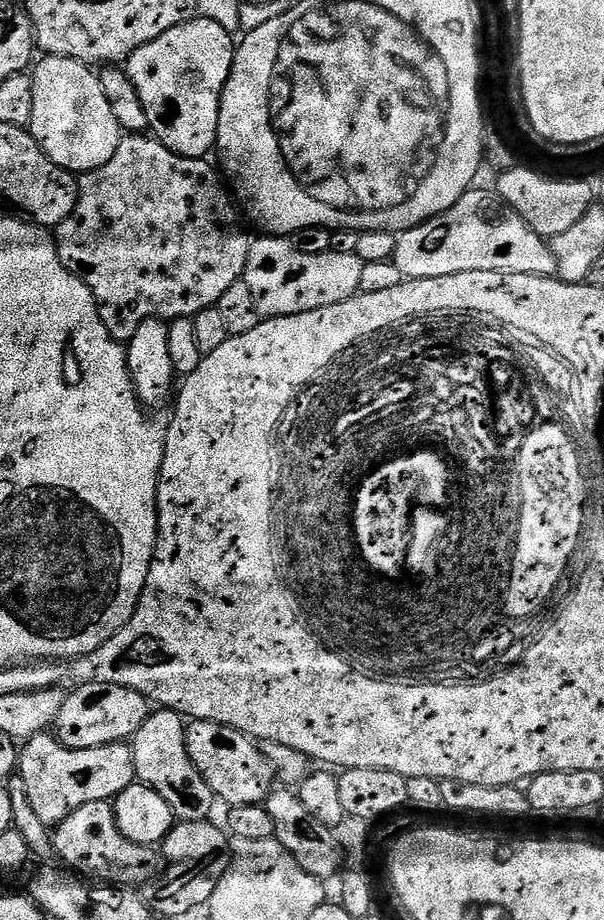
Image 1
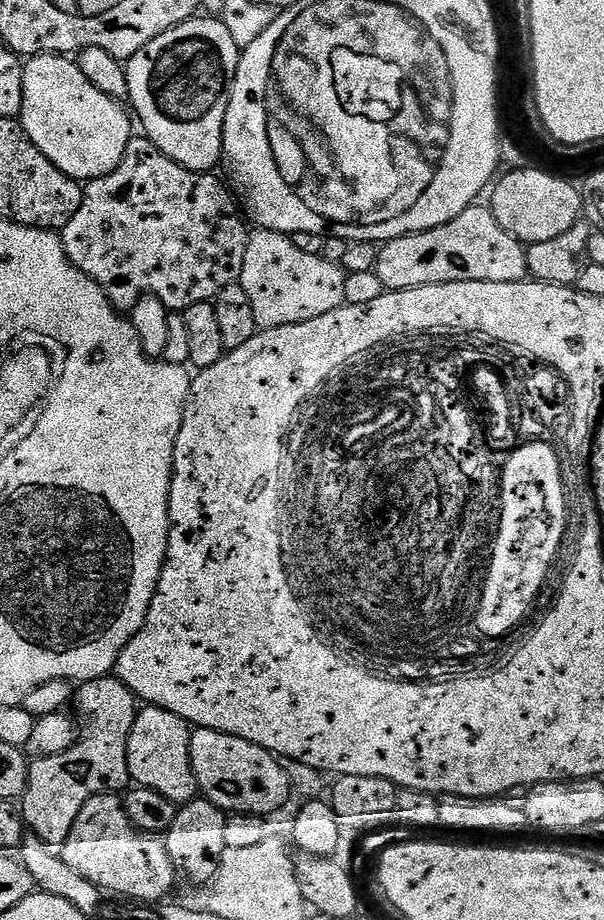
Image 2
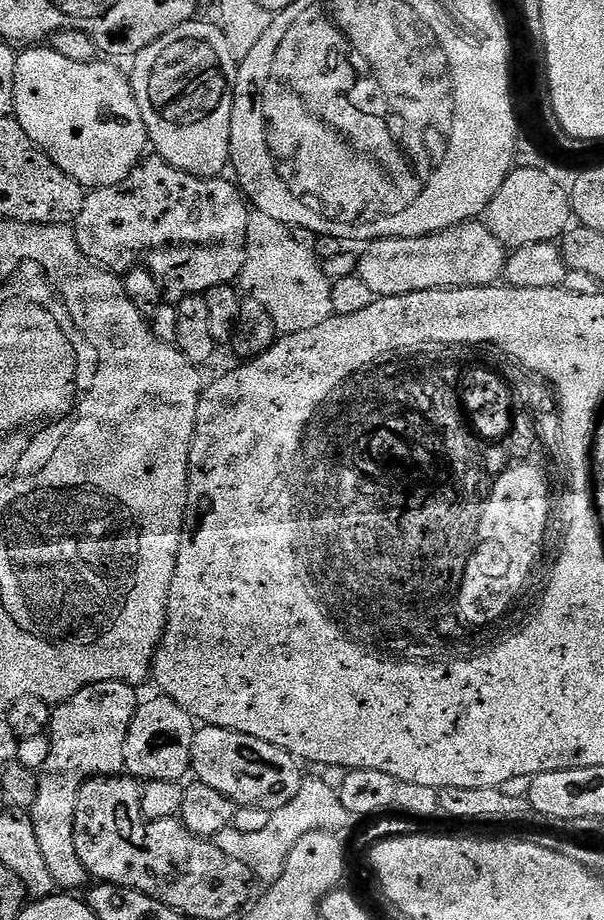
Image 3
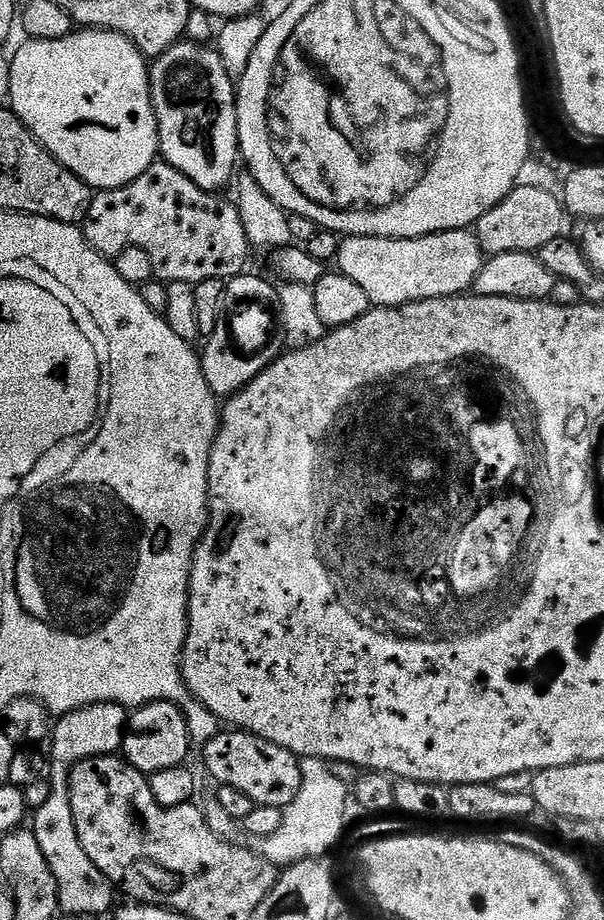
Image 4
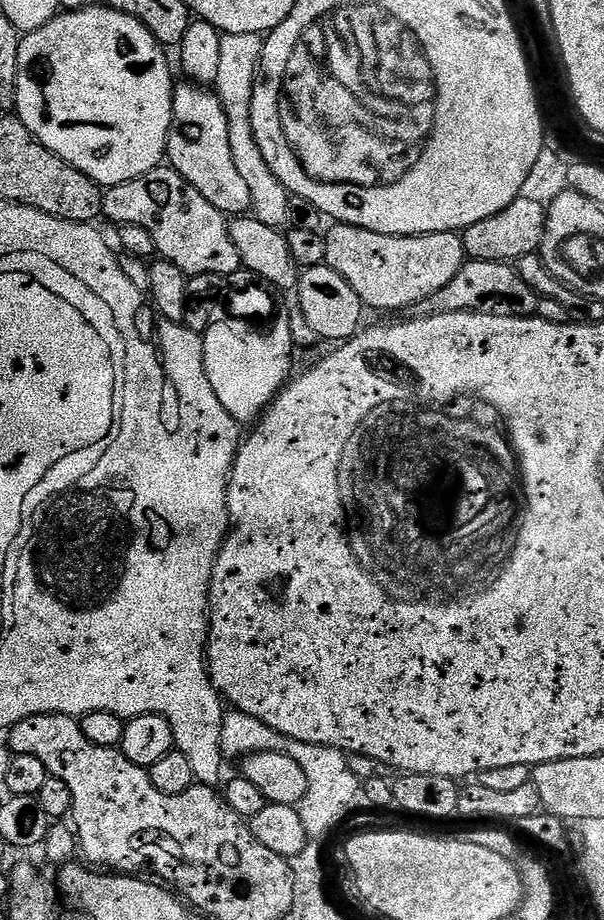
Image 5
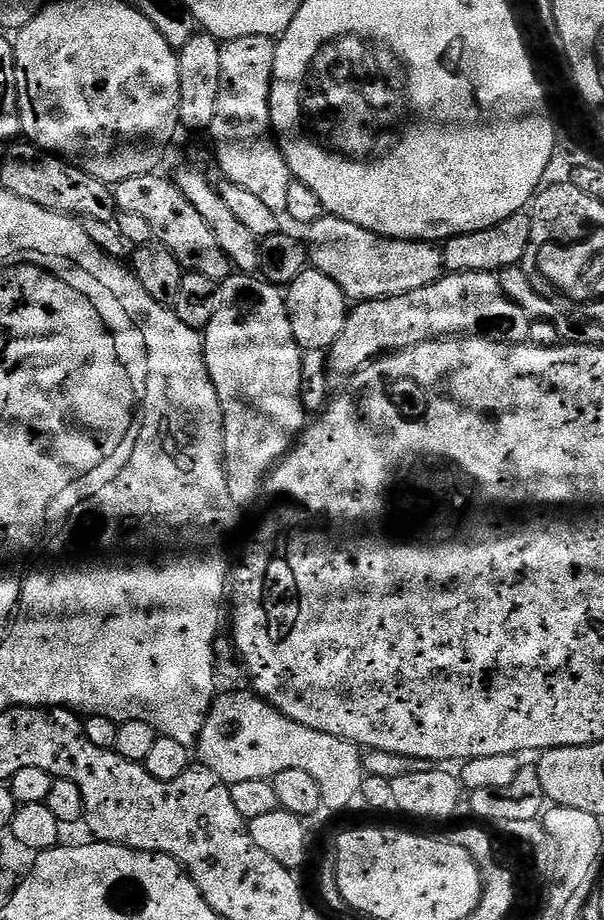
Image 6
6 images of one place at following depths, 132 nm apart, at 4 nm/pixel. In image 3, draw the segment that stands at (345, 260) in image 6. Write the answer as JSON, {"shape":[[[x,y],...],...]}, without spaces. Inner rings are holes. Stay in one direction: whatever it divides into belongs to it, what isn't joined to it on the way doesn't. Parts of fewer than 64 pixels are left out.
{"shape":[[[484,222],[456,224],[433,236],[374,240],[365,248],[358,256],[358,275],[377,298],[439,288],[491,288],[503,277],[506,259],[504,244]]]}

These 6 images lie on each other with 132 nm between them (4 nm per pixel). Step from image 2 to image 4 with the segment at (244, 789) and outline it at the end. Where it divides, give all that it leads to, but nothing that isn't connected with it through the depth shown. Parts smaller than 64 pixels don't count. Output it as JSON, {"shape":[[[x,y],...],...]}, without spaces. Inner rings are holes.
{"shape":[[[222,730],[209,744],[203,745],[204,764],[217,785],[234,786],[242,790],[246,798],[262,806],[287,808],[292,805],[302,786],[300,760],[286,750],[283,744],[275,744],[253,732]]]}

